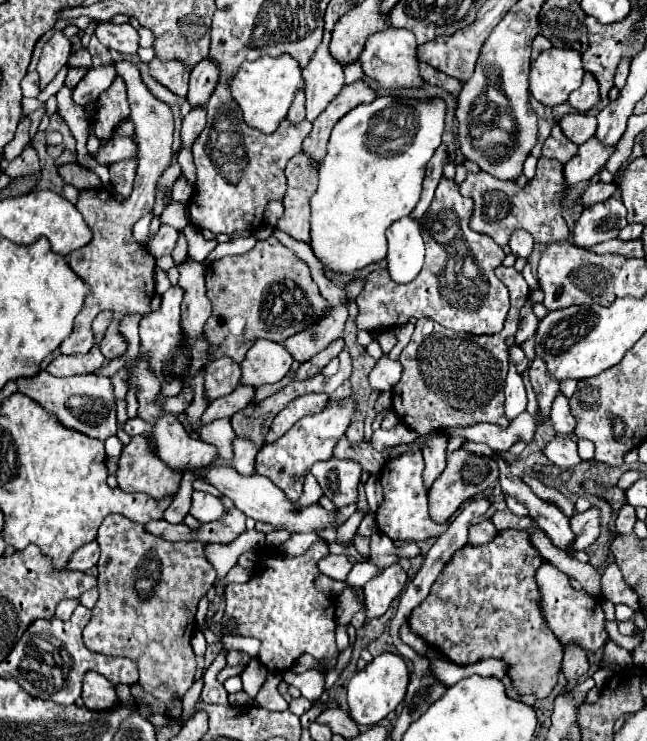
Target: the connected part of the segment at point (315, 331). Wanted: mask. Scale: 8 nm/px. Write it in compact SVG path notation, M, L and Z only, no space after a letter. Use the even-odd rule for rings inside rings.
M347 305L329 307L327 315L319 319L319 323L301 333L291 335L285 341L287 351L291 351L293 359L307 361L313 355L317 355L321 349L325 349L333 339L339 339L343 335L343 327L347 321Z

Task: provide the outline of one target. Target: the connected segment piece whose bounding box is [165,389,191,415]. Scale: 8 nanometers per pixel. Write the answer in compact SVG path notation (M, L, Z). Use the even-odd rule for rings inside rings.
M183 389L183 391L185 391L185 395L177 395L177 397L169 397L169 403L165 403L167 411L171 411L171 413L175 413L175 415L181 415L181 413L185 411L187 403L191 401L191 391L187 391L187 389Z

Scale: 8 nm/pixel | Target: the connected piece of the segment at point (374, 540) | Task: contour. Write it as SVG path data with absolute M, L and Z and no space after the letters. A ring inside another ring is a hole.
M375 531L370 538L371 556L395 555L395 553L397 553L397 551L395 551L393 541L391 541L387 535L383 535L383 533Z

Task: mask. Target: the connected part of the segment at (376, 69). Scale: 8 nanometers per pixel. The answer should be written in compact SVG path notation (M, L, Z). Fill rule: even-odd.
M389 27L385 31L377 31L375 35L371 35L367 39L365 49L359 59L363 63L363 71L387 89L419 87L423 83L419 69L417 69L417 63L419 63L417 43L415 43L415 37L411 35L411 31L403 31L403 29L395 29L395 27Z

